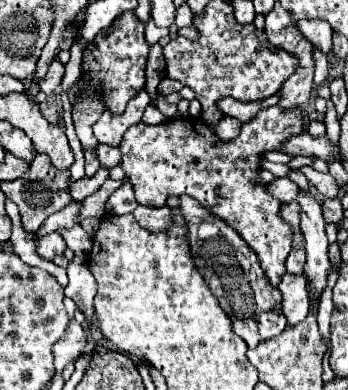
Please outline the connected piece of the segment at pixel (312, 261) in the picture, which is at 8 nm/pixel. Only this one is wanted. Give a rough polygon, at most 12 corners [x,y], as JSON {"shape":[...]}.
{"shape":[[299,190],[305,274],[319,300],[327,284],[327,236],[321,204]]}

